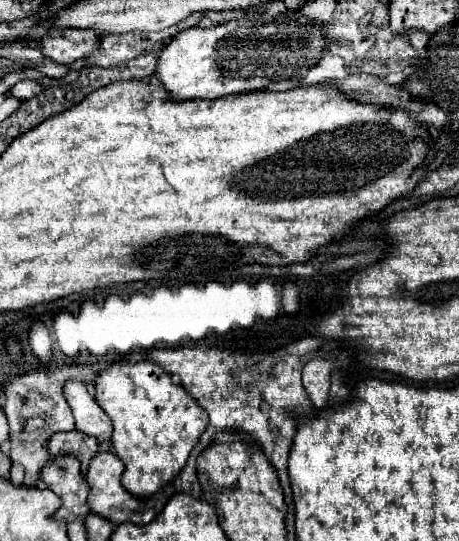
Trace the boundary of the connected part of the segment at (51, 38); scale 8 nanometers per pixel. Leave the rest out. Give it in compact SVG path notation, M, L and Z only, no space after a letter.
M67 30L67 32L49 32L41 38L41 52L59 64L71 64L83 60L99 50L99 36L89 30Z

